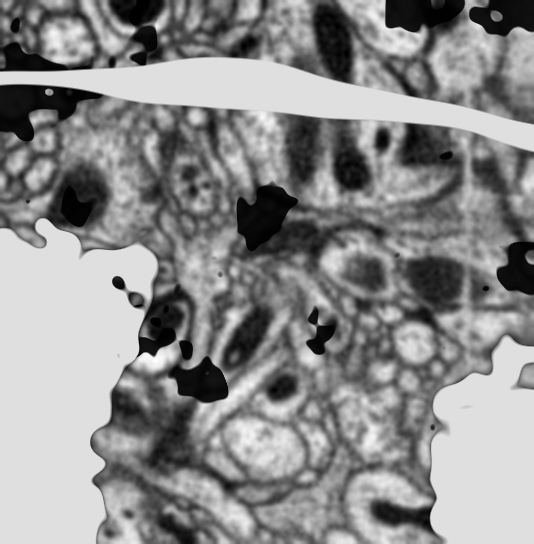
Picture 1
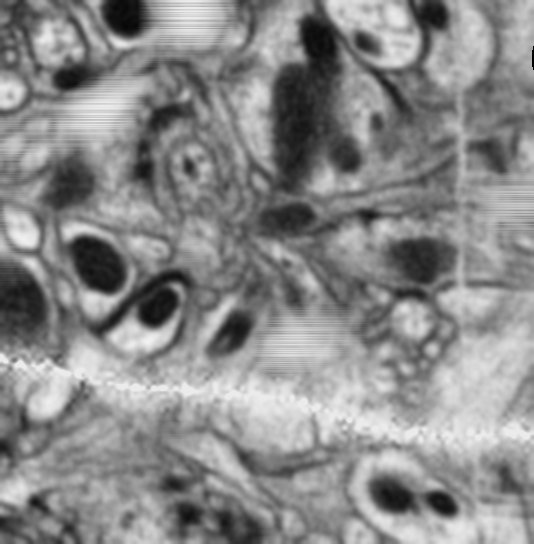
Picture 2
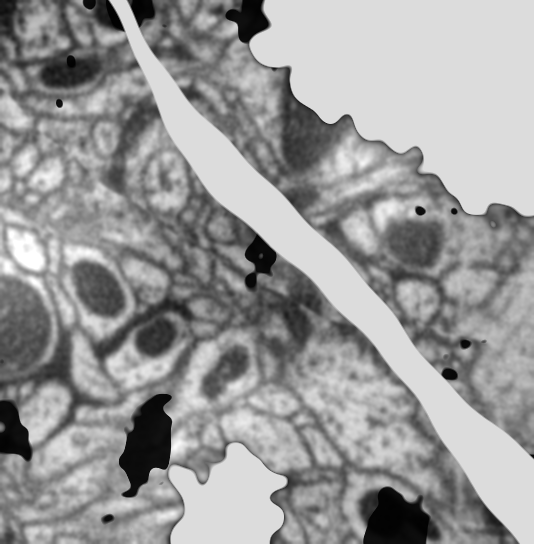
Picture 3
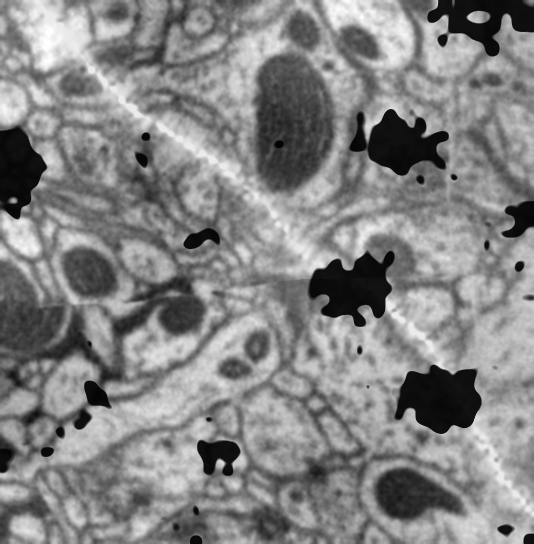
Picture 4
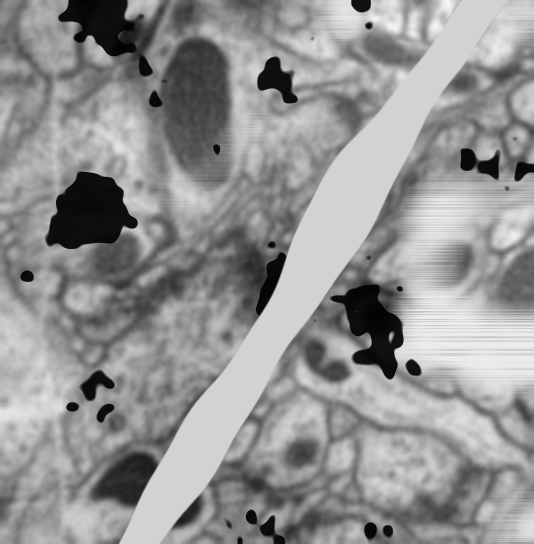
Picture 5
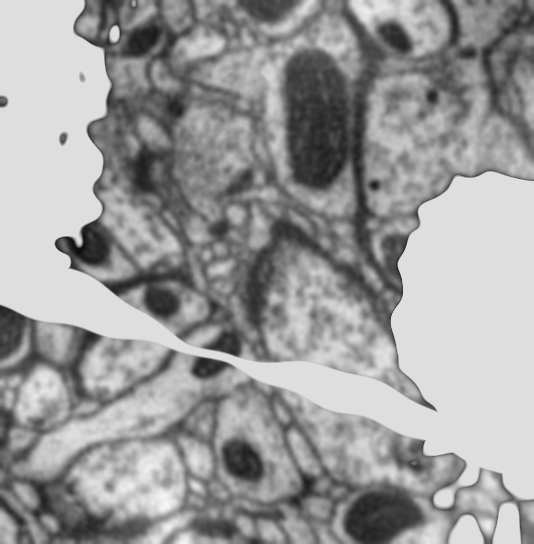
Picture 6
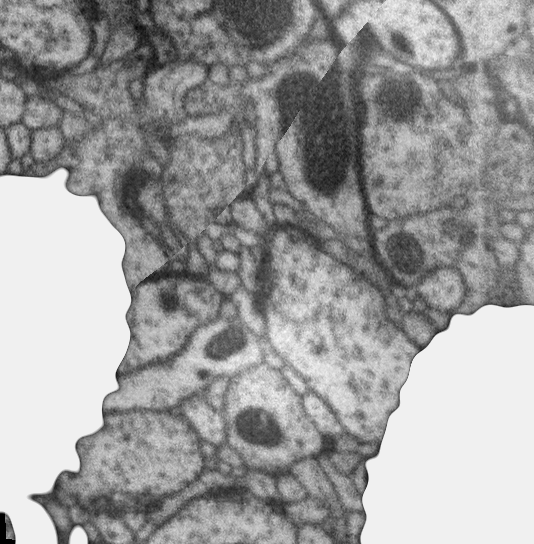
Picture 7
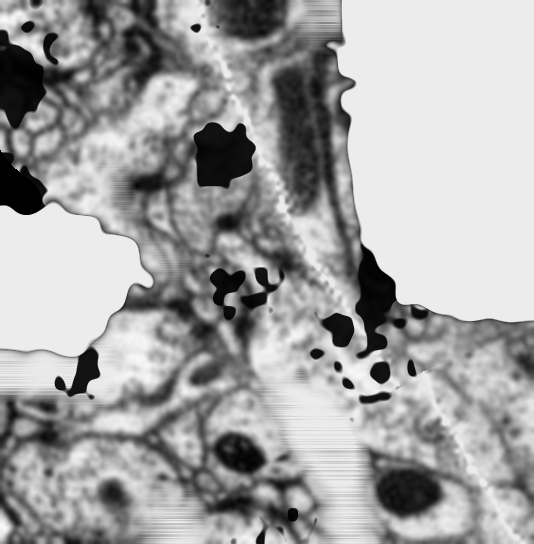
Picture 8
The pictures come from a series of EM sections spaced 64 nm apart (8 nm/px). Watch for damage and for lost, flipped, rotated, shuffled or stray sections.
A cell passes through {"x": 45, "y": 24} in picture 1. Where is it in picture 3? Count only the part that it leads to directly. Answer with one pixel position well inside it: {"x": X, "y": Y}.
{"x": 37, "y": 24}

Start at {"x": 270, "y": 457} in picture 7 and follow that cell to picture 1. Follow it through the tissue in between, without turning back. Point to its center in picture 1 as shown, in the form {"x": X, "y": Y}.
{"x": 271, "y": 453}

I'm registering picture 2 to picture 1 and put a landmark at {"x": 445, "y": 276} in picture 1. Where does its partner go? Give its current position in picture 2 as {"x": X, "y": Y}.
{"x": 439, "y": 254}

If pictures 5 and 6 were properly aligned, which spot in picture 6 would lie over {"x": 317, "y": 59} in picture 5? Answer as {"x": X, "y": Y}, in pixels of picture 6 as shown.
{"x": 202, "y": 55}

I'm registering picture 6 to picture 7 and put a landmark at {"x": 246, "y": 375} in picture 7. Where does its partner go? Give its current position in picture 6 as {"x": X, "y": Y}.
{"x": 233, "y": 395}

